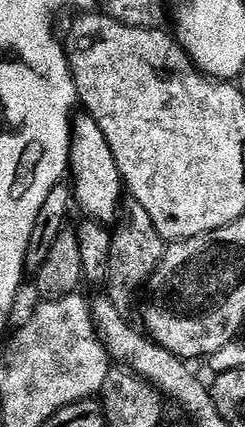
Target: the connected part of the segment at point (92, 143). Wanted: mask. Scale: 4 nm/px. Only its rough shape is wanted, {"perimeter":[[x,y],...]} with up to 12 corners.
{"perimeter":[[89,114],[71,126],[69,176],[75,204],[114,225],[123,176]]}

